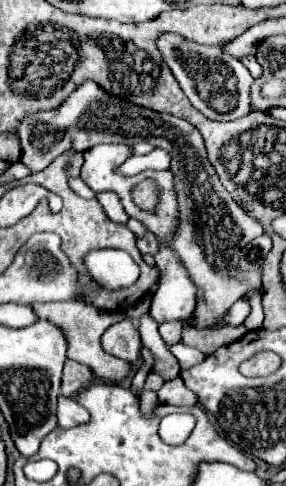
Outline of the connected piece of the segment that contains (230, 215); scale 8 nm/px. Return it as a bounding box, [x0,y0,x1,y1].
[16,79,262,345]

